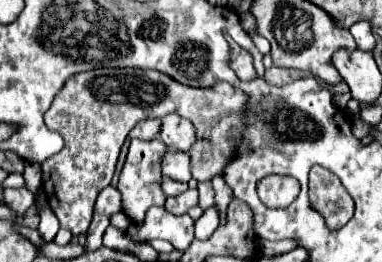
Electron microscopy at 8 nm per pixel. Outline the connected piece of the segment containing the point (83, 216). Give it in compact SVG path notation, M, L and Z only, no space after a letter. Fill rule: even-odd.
M97 68L71 76L45 112L47 128L65 138L65 148L43 162L41 178L41 188L61 228L67 228L73 236L87 232L93 220L95 198L111 184L121 146L137 120L157 118L169 112L189 118L197 130L195 146L189 152L191 172L197 182L207 182L221 176L225 164L235 158L243 142L243 130L247 128L247 102L249 96L227 82L217 82L209 88L191 88L177 84L177 80L157 70Z

